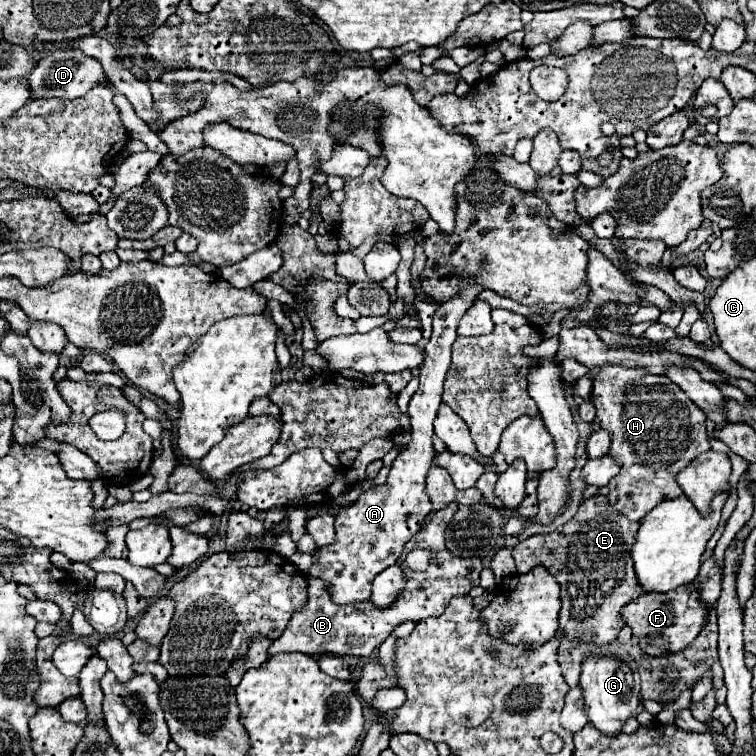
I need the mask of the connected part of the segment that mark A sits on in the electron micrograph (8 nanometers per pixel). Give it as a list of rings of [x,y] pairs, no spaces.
[[[463,284],[459,294],[455,294],[451,300],[443,302],[437,308],[433,316],[433,334],[425,346],[425,364],[419,372],[421,384],[409,402],[411,442],[395,458],[387,482],[383,486],[373,486],[363,492],[355,504],[347,506],[335,518],[337,542],[333,546],[317,548],[317,552],[313,554],[313,566],[309,568],[307,576],[323,578],[323,582],[329,584],[327,590],[331,594],[331,600],[335,600],[335,604],[339,606],[367,602],[371,598],[371,580],[375,580],[379,572],[399,560],[403,546],[417,534],[421,522],[431,512],[431,500],[425,492],[425,478],[427,470],[433,466],[435,456],[431,444],[433,420],[441,404],[443,380],[447,368],[451,366],[451,346],[457,338],[457,324],[477,300],[481,290],[483,288],[479,288],[479,284]]]

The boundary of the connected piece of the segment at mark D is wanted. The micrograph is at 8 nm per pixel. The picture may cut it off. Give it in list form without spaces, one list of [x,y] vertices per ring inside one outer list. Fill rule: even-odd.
[[[55,50],[51,56],[41,58],[39,64],[35,66],[35,70],[29,74],[29,86],[31,86],[33,100],[53,96],[63,102],[81,98],[93,86],[113,88],[113,84],[107,80],[107,74],[103,72],[103,66],[99,64],[99,60],[95,60],[91,56],[83,56],[83,52],[75,52],[75,50]]]

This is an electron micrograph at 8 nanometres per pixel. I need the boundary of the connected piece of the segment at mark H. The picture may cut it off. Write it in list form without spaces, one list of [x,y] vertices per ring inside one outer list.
[[[601,366],[599,376],[593,380],[591,402],[597,408],[597,422],[601,428],[611,432],[611,450],[609,454],[621,464],[621,472],[609,482],[609,504],[625,514],[629,520],[641,520],[647,512],[651,512],[663,500],[671,500],[683,494],[675,476],[683,470],[693,458],[707,452],[709,436],[705,428],[703,412],[687,400],[687,394],[681,392],[677,384],[673,384],[667,376],[653,376],[641,368],[623,368],[623,366]]]

